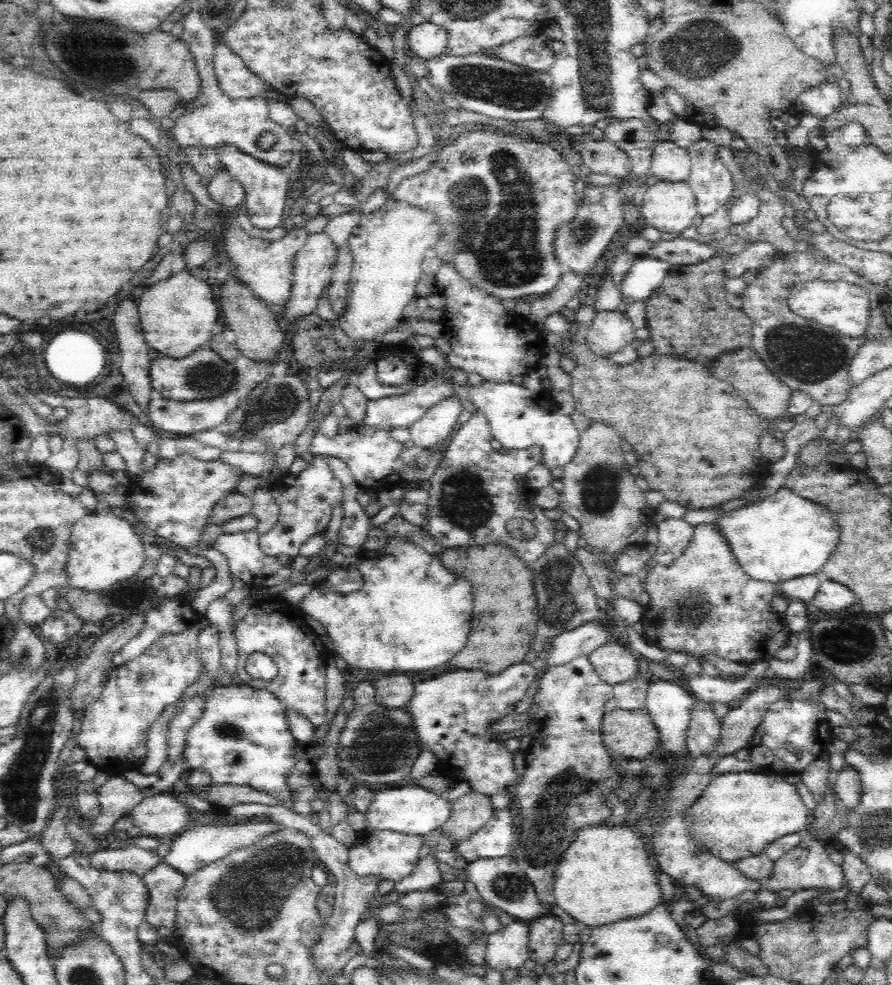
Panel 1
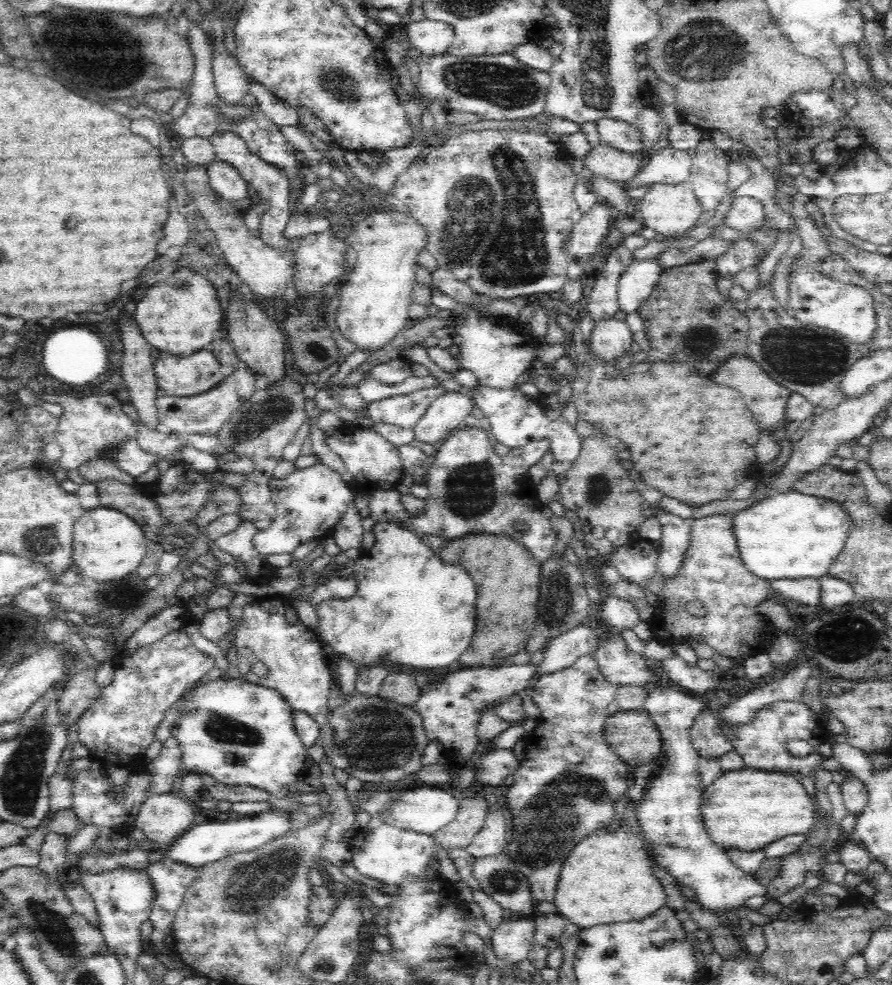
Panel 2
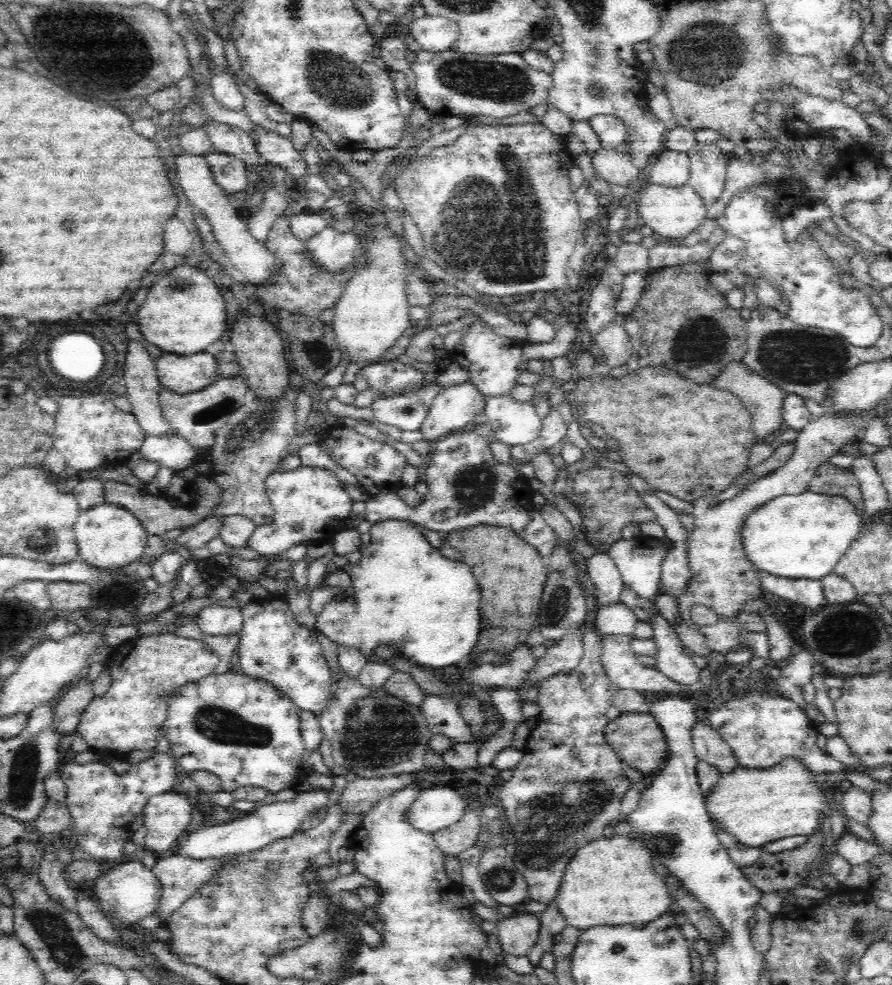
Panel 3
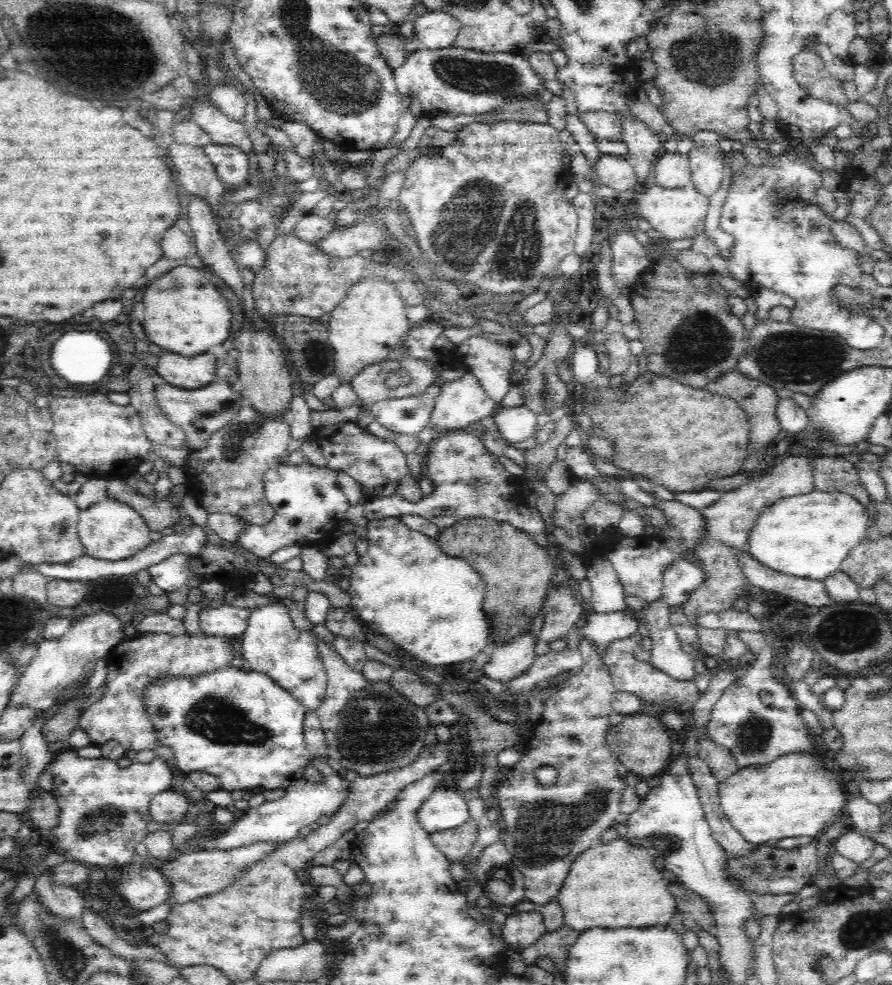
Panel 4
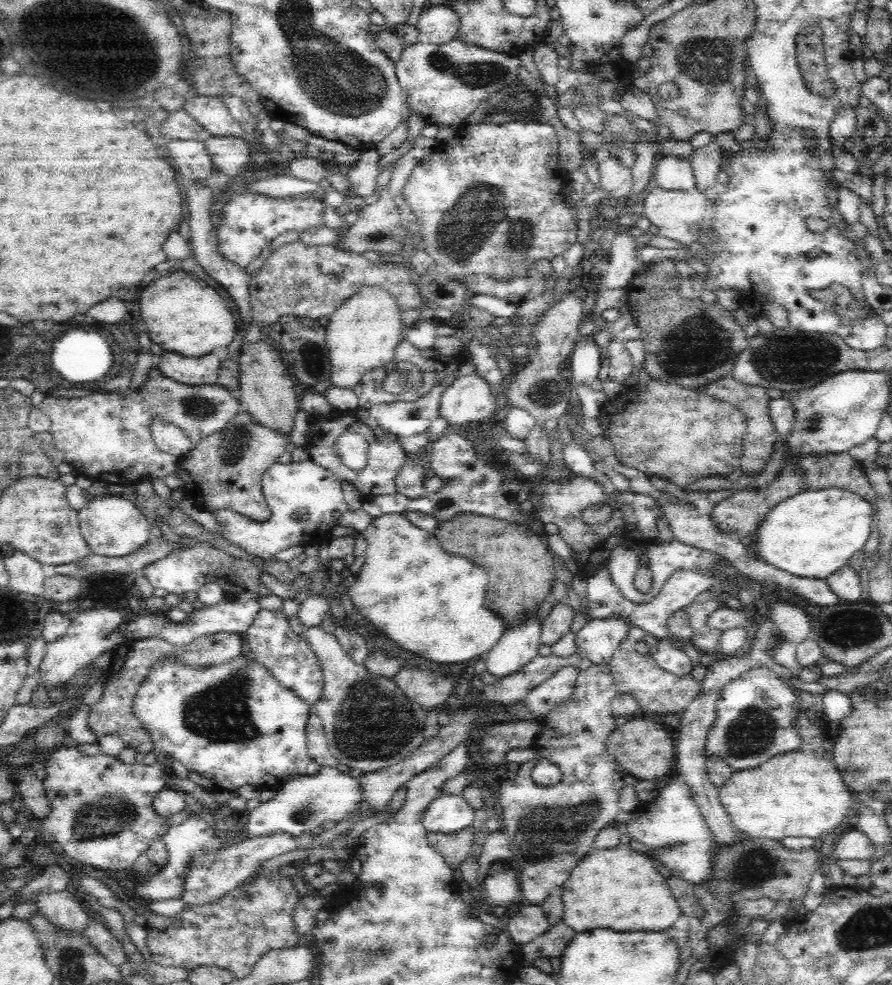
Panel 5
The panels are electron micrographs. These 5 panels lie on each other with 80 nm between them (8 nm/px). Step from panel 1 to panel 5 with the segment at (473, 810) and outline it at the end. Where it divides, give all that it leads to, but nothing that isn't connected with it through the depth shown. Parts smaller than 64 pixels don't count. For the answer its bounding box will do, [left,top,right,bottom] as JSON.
[426,828,474,871]

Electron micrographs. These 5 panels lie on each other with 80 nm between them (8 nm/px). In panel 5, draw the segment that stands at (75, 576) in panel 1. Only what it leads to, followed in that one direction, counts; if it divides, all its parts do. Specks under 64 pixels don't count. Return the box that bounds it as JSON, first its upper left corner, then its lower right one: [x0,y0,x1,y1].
[77,496,152,558]

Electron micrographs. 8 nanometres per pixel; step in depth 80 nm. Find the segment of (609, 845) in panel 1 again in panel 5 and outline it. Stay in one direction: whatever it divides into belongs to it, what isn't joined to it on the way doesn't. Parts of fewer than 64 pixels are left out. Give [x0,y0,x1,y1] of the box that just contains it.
[561,842,682,933]

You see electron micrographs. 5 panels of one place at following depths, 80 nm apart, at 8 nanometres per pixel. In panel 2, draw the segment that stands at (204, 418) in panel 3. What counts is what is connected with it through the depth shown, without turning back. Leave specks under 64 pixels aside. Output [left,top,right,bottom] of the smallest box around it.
[157,362,256,440]

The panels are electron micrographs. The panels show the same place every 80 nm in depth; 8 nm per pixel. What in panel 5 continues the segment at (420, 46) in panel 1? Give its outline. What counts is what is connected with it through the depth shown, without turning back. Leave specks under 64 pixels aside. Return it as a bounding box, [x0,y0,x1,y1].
[417,4,460,44]

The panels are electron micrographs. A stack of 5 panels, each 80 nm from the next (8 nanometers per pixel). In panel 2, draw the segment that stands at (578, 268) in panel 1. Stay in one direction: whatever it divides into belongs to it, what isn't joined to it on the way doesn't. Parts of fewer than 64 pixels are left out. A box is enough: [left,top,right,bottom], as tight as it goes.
[567,199,619,260]

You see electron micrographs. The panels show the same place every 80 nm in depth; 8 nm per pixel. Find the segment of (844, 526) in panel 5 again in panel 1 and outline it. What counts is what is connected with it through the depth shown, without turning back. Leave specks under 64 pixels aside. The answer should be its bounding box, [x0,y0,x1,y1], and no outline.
[716,486,841,584]

